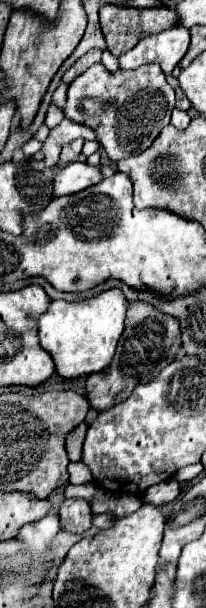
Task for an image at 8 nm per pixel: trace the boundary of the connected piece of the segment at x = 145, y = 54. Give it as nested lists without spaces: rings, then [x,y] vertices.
[[[177,25],[165,29],[163,35],[143,37],[131,51],[119,55],[119,67],[137,69],[145,63],[159,63],[163,73],[169,75],[173,67],[183,59],[189,47],[189,31]]]

